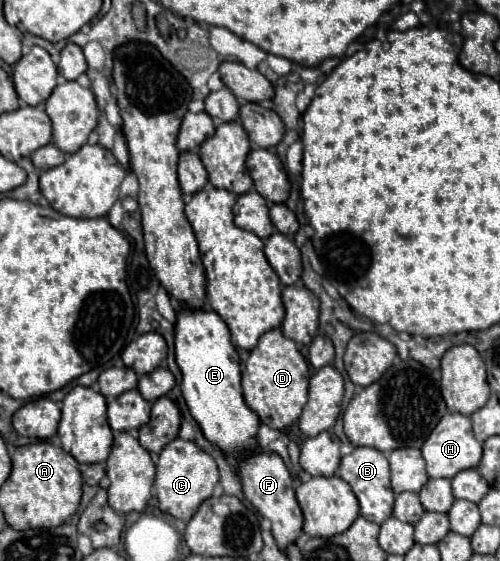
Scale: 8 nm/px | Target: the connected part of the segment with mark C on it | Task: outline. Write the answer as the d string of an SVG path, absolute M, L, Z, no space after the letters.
M176 437L160 451L160 459L156 463L156 481L154 481L156 497L160 501L160 511L170 513L172 517L188 523L190 517L200 507L200 503L212 495L216 483L218 483L216 461L206 451L202 451L194 441L184 441Z

